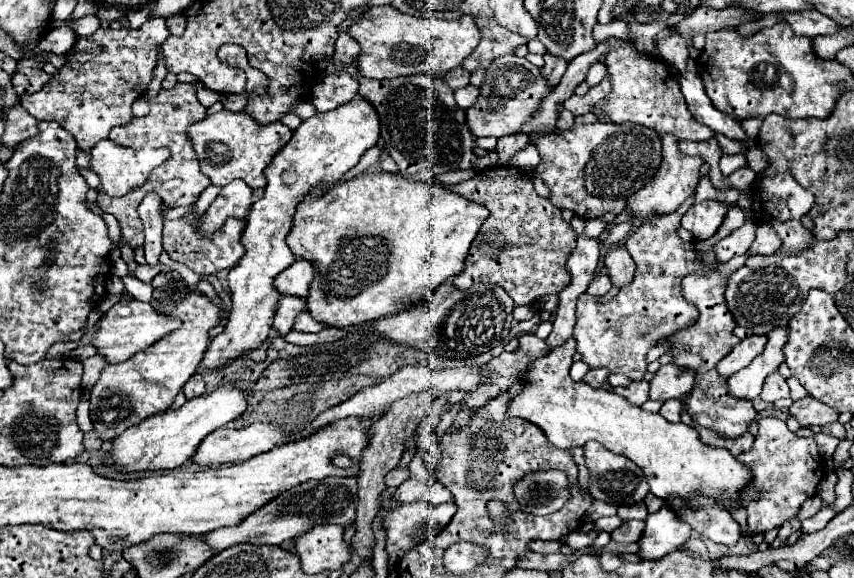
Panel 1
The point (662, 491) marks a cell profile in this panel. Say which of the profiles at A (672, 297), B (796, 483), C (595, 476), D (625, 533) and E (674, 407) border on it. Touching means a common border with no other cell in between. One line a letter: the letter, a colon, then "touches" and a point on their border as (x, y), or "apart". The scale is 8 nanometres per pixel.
A: touches (575, 341)
B: touches (748, 472)
C: touches (624, 456)
D: apart
E: touches (668, 419)

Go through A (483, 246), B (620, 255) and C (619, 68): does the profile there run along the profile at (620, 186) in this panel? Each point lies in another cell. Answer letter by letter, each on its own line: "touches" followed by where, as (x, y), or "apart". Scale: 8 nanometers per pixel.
A: touches (554, 204)
B: apart
C: touches (636, 124)

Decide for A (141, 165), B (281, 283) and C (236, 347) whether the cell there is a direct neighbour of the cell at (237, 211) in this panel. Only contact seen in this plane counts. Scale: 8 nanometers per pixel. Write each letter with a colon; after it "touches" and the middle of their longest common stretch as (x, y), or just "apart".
A: apart
B: apart
C: touches (248, 211)

